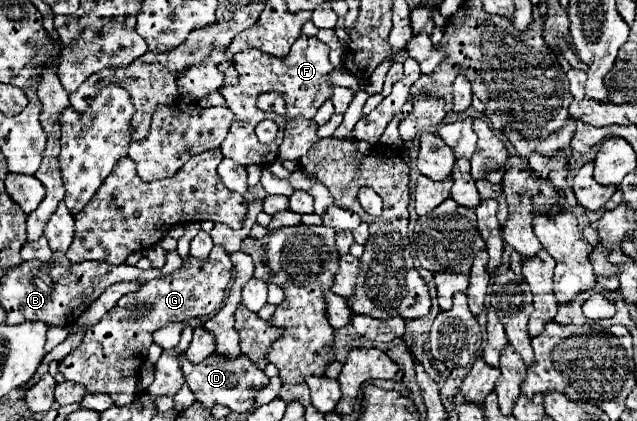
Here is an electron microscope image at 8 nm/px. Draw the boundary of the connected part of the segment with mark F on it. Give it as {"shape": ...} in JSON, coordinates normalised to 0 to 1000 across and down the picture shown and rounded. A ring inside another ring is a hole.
{"shape":[[[471,83],[455,126],[446,140],[427,135],[421,126],[411,126],[405,116],[389,116],[370,131],[367,140],[370,150],[370,169],[377,173],[377,192],[374,202],[361,202],[352,207],[345,221],[355,235],[355,254],[364,259],[367,268],[367,292],[352,330],[352,340],[345,344],[345,359],[352,373],[367,378],[377,392],[424,392],[436,378],[436,349],[443,340],[446,325],[446,302],[452,292],[452,283],[462,278],[480,278],[490,283],[499,264],[499,254],[521,230],[521,197],[515,192],[515,173],[524,164],[518,140],[515,140],[515,107],[505,102],[499,88],[484,88],[484,83]],[[433,216],[443,226],[446,245],[449,245],[449,273],[440,278],[430,264],[411,264],[402,254],[402,240],[411,221],[424,221]],[[411,283],[427,283],[436,292],[436,321],[427,340],[408,340],[405,325],[399,321],[399,302],[411,287]]]}

